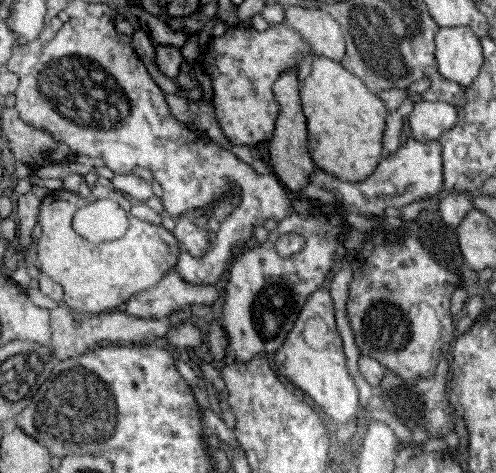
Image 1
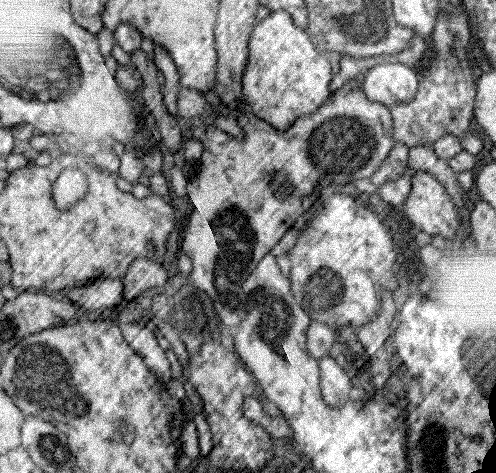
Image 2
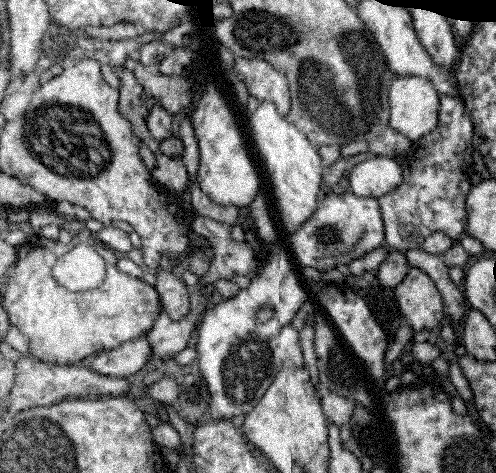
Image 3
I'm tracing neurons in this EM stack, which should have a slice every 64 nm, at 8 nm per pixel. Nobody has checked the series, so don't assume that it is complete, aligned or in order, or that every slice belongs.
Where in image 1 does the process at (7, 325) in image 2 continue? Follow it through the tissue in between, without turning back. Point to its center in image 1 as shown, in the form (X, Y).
(72, 336)

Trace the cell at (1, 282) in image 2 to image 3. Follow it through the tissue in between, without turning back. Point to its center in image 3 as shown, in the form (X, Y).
(16, 340)

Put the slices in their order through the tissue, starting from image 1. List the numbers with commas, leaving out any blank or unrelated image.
1, 3, 2

